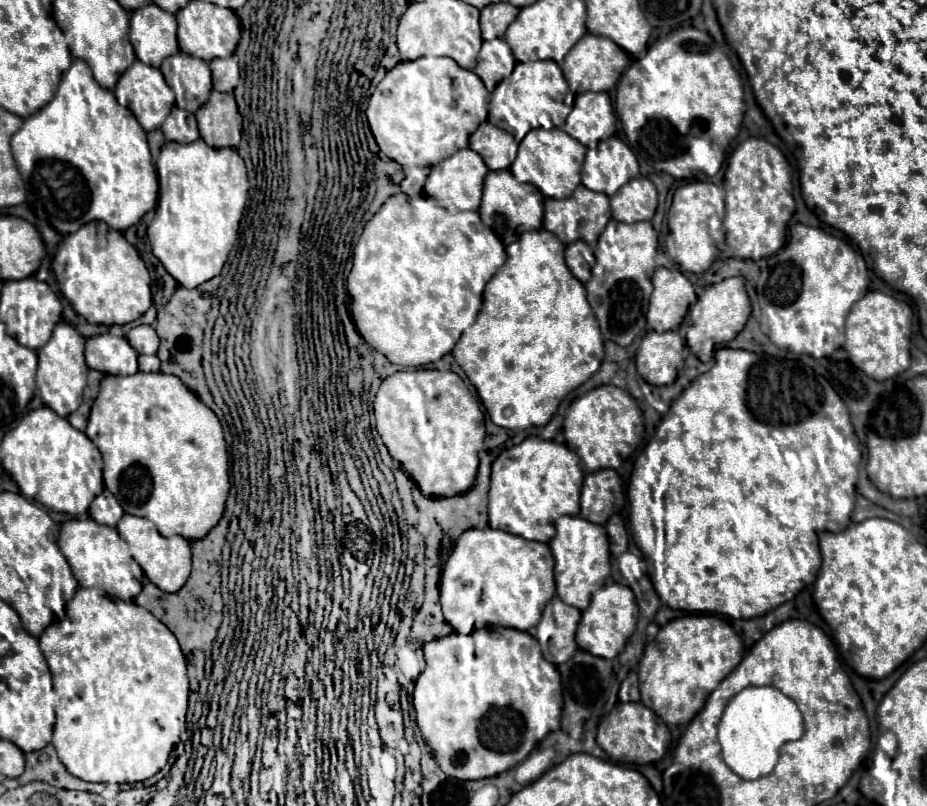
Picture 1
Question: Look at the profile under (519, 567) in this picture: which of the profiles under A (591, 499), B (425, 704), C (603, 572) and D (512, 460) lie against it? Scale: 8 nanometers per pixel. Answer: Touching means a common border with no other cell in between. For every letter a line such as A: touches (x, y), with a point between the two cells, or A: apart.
A: apart
B: touches (492, 627)
C: touches (553, 576)
D: touches (515, 534)

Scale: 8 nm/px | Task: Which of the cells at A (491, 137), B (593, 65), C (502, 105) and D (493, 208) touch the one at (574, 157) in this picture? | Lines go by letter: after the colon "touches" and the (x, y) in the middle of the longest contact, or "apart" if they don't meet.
A: touches (515, 156)
B: apart
C: touches (540, 127)
D: touches (526, 182)

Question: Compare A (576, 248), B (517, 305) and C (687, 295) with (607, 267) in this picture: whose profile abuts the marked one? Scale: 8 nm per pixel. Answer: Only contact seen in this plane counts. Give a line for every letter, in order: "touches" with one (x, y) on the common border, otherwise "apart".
A: touches (593, 265)
B: touches (593, 313)
C: touches (649, 298)

